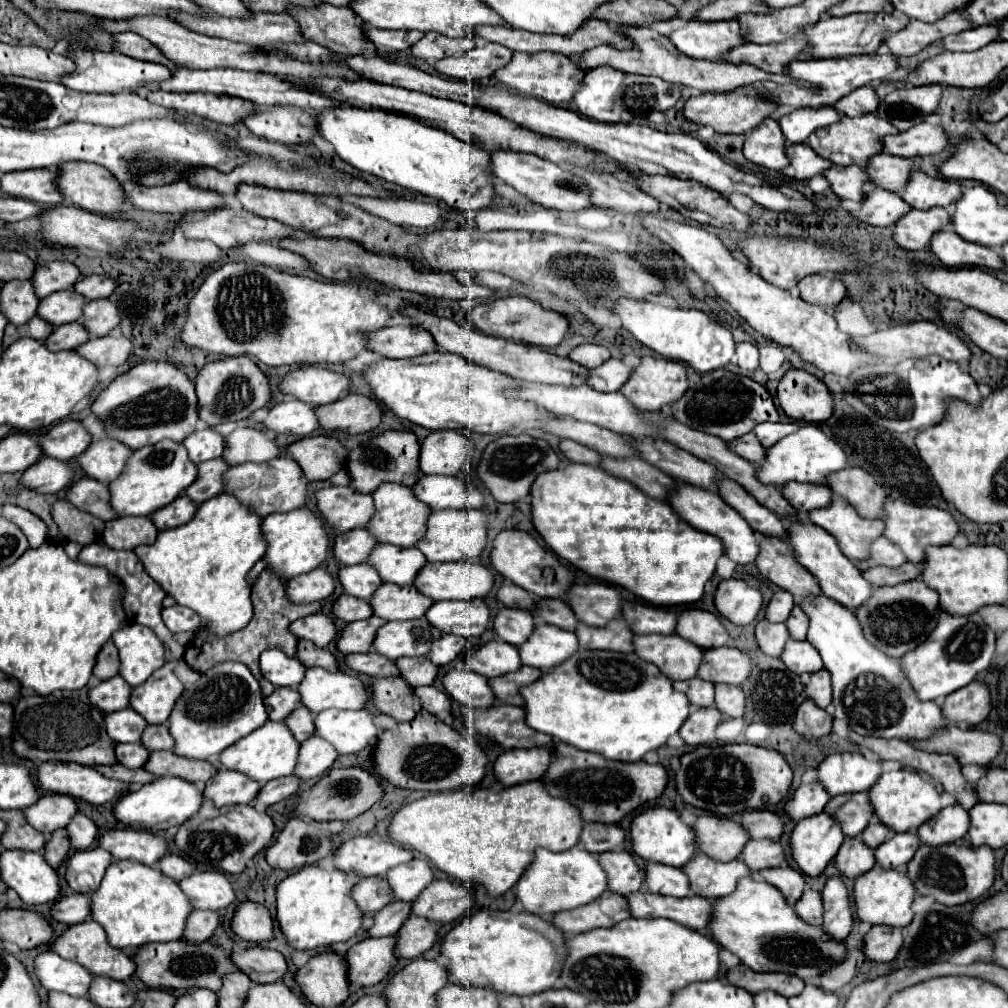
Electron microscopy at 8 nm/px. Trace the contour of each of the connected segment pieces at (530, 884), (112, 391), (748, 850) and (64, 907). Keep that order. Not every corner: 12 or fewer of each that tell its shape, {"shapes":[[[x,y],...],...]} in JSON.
{"shapes":[[[536,849],[516,885],[542,917],[592,903],[608,889],[596,855]],[[140,363],[92,411],[130,449],[182,443],[200,421],[194,383]],[[754,841],[744,847],[752,871],[780,867],[786,853],[778,841]],[[90,897],[58,899],[52,917],[68,925],[90,919]]]}

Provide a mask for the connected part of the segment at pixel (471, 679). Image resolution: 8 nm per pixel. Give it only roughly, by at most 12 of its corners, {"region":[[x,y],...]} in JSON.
{"region":[[452,669],[442,679],[464,707],[488,709],[496,697],[486,677]]}

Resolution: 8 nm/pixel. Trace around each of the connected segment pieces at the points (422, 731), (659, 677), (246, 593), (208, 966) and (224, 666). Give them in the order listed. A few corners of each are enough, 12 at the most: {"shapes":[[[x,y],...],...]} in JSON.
{"shapes":[[[422,709],[384,731],[374,767],[396,787],[454,791],[486,775],[472,739]],[[636,653],[544,673],[528,725],[636,763],[690,701]],[[220,493],[136,549],[150,577],[226,637],[250,623],[262,517]],[[208,941],[142,945],[136,975],[150,987],[220,991],[240,971]],[[242,663],[208,669],[176,701],[176,755],[208,759],[268,721]]]}

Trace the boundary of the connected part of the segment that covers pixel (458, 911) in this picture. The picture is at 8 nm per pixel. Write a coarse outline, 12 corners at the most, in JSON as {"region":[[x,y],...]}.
{"region":[[432,881],[414,915],[452,923],[476,905],[460,881]]}

